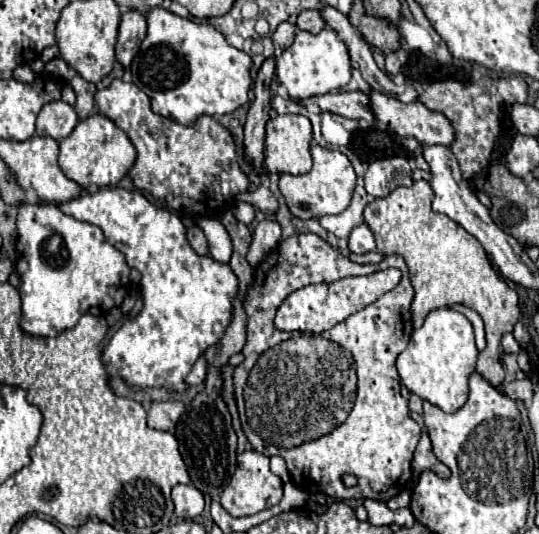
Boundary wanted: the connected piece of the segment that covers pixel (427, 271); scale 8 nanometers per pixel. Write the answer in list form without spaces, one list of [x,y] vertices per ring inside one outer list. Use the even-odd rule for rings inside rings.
[[[424,179],[414,181],[412,187],[396,187],[384,199],[374,199],[372,203],[368,203],[368,207],[364,209],[364,221],[368,223],[368,227],[372,229],[372,233],[376,237],[378,253],[402,255],[402,259],[406,261],[406,265],[410,269],[410,279],[412,279],[412,287],[414,287],[414,299],[412,299],[412,307],[410,307],[414,329],[418,329],[424,323],[426,315],[432,309],[448,307],[452,303],[462,303],[466,307],[472,307],[482,317],[484,327],[486,327],[486,349],[480,351],[480,355],[478,355],[478,369],[480,369],[478,373],[482,373],[482,377],[488,379],[490,383],[502,383],[504,371],[496,371],[496,363],[500,359],[500,339],[504,333],[510,333],[514,329],[514,325],[520,317],[518,293],[514,289],[510,289],[506,285],[506,281],[492,269],[486,251],[482,249],[482,245],[478,243],[478,239],[474,235],[464,231],[464,227],[460,227],[446,215],[432,211],[432,207],[430,207],[432,195],[434,195],[434,191],[432,191],[430,183]]]

